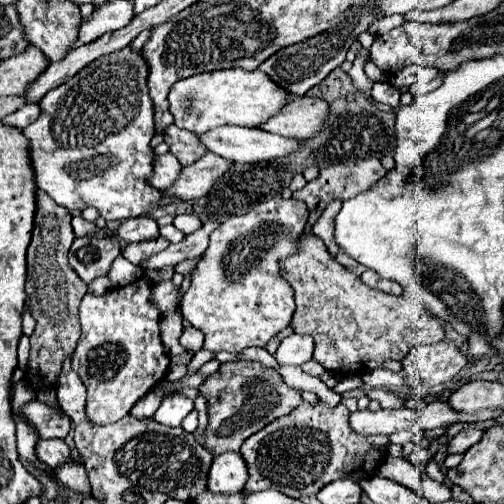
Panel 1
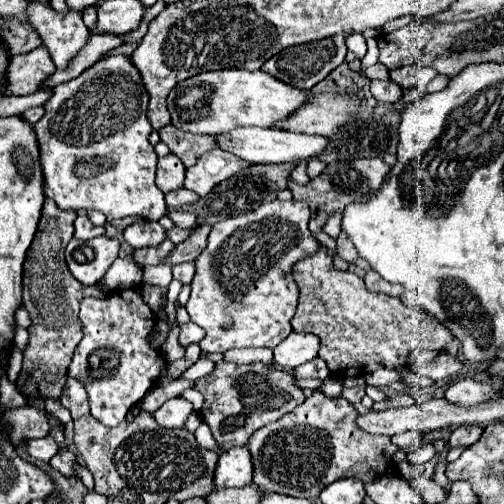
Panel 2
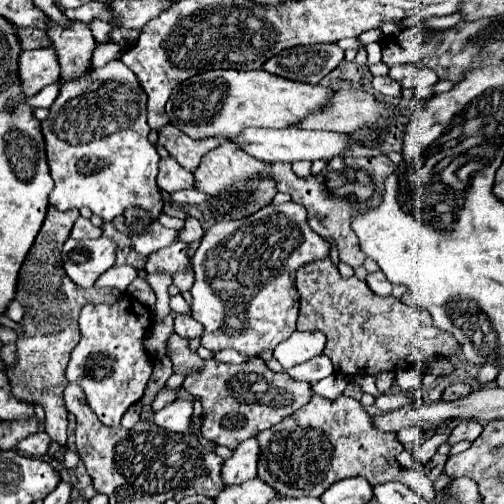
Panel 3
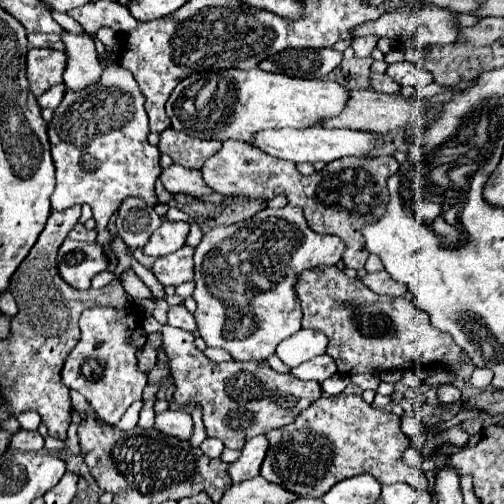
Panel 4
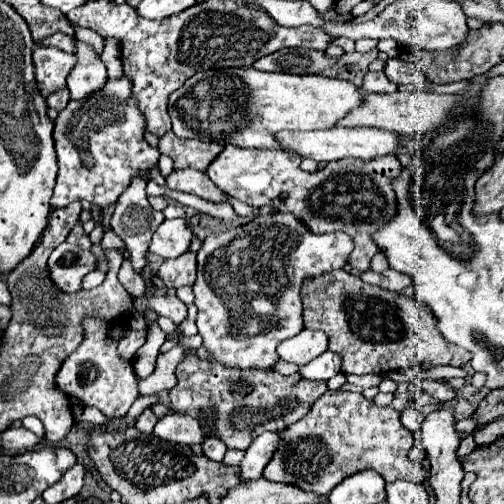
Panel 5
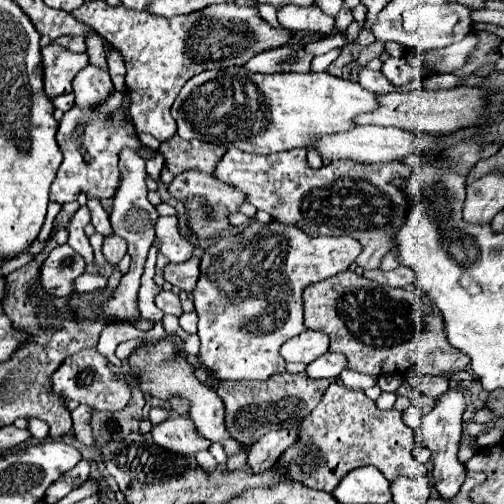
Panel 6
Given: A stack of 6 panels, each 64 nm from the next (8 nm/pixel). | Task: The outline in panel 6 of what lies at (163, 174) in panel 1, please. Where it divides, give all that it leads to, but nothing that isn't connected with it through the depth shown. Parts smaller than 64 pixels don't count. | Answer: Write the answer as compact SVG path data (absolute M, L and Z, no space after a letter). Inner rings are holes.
M200 170L182 172L180 176L174 176L172 184L168 186L168 192L172 198L182 202L184 208L188 210L188 226L190 226L190 232L198 240L210 240L210 238L224 234L224 230L232 230L228 216L236 214L240 210L240 206L246 202L244 192L240 192L238 188L234 188L230 184L224 184L214 174L204 174Z

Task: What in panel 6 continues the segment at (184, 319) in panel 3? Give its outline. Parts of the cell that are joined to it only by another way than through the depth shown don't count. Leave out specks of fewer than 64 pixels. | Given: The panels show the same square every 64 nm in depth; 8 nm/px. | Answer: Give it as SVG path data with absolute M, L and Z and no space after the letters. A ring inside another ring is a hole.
M160 292L156 298L154 298L154 304L164 312L164 314L174 314L174 316L180 316L182 314L182 308L180 308L180 298L172 292Z

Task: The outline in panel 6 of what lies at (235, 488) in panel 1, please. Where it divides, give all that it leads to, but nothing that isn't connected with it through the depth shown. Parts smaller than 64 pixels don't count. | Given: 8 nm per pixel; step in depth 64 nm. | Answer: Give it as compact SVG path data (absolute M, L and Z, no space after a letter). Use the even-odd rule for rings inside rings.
M300 428L290 430L276 430L264 434L256 444L250 446L248 464L254 472L262 472L272 468L280 460L280 456L300 440Z

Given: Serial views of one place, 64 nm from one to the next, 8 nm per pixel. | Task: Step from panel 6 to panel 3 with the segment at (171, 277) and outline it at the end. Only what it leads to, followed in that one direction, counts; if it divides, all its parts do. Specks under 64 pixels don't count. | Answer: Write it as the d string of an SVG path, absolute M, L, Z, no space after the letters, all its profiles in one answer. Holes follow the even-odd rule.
M176 242L176 244L172 244L172 248L154 252L146 262L146 272L150 272L150 274L170 274L170 276L174 276L178 272L186 272L186 268L190 266L188 248L190 248L190 244Z

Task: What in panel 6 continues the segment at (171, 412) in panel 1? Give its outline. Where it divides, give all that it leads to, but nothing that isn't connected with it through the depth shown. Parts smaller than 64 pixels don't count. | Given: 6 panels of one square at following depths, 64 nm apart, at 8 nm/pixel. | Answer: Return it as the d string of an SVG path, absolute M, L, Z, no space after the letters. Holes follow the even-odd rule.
M184 416L164 420L162 424L158 424L150 430L150 436L156 446L160 446L172 454L194 456L196 452L210 448L210 442L204 440L196 432L196 428L192 428L192 422Z

